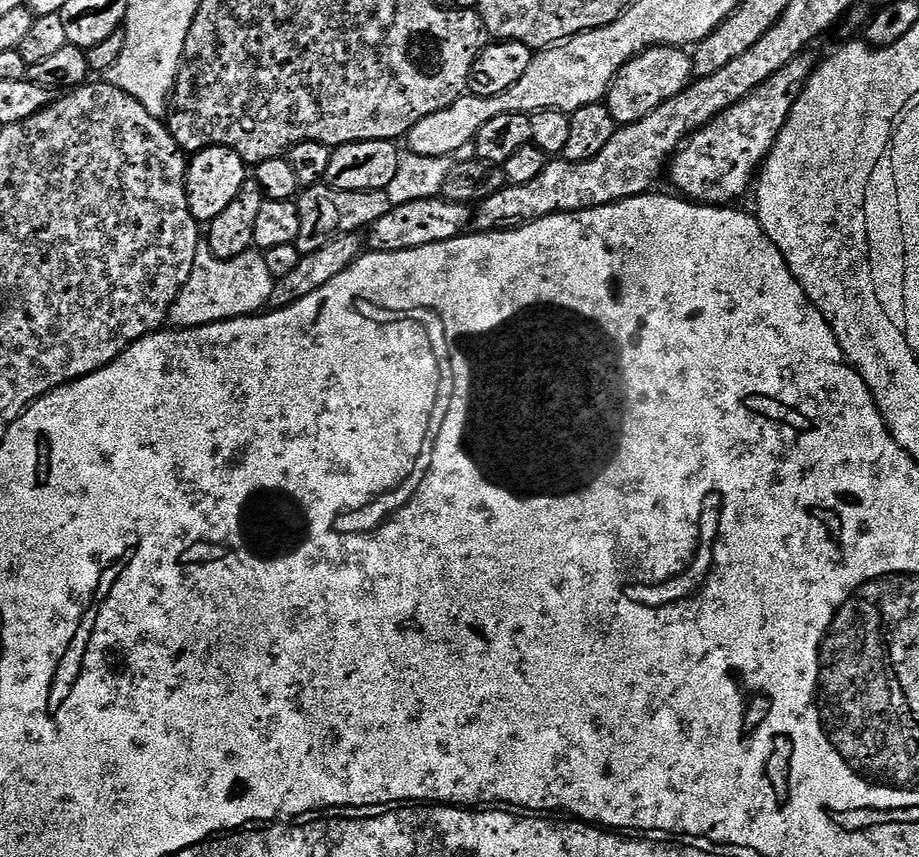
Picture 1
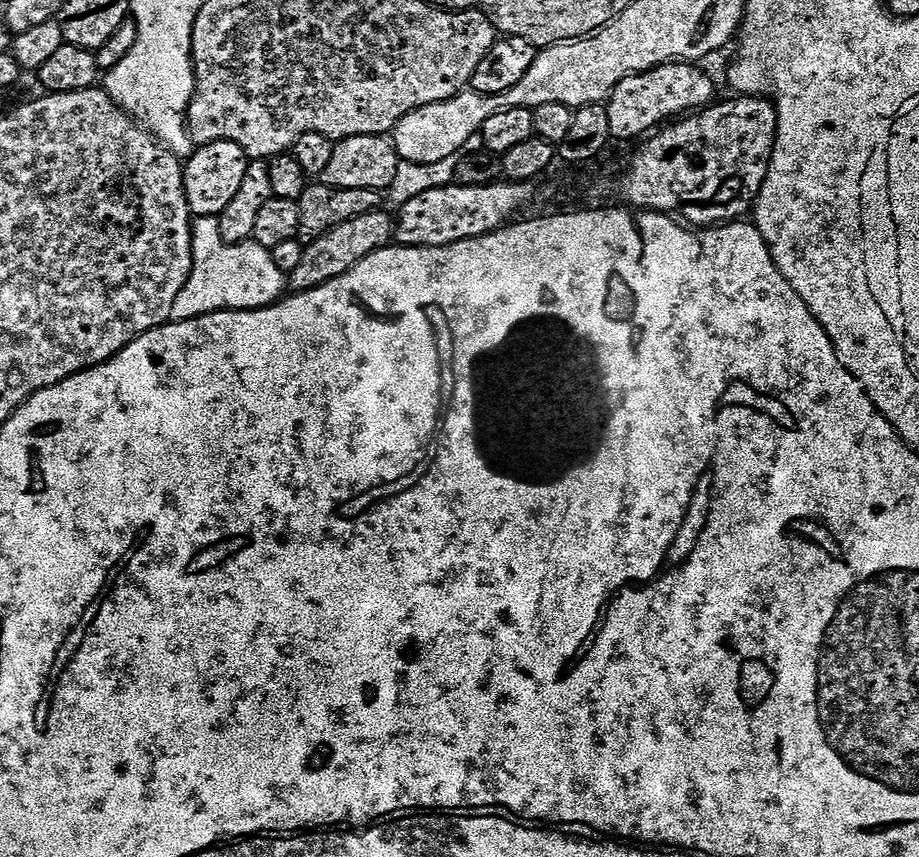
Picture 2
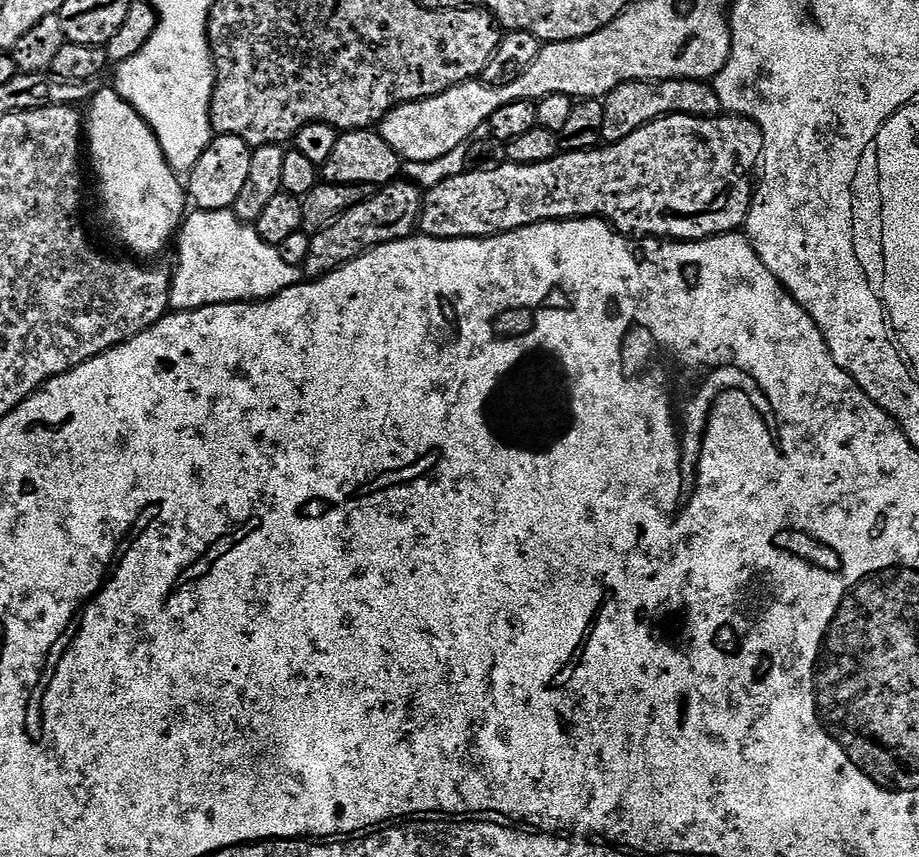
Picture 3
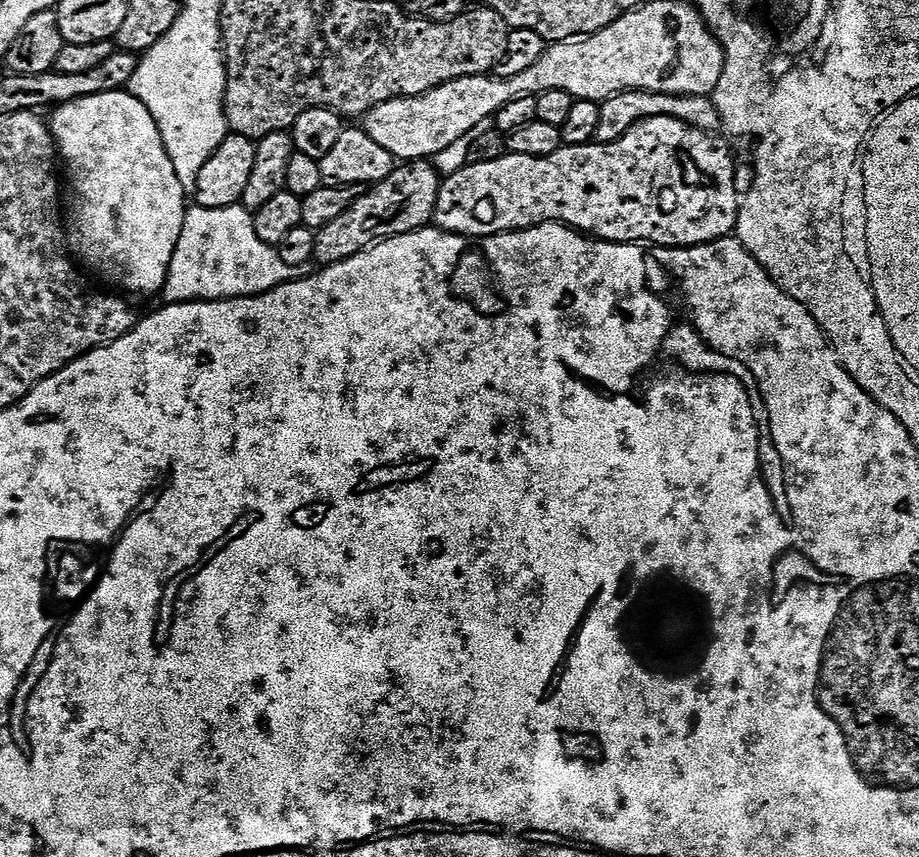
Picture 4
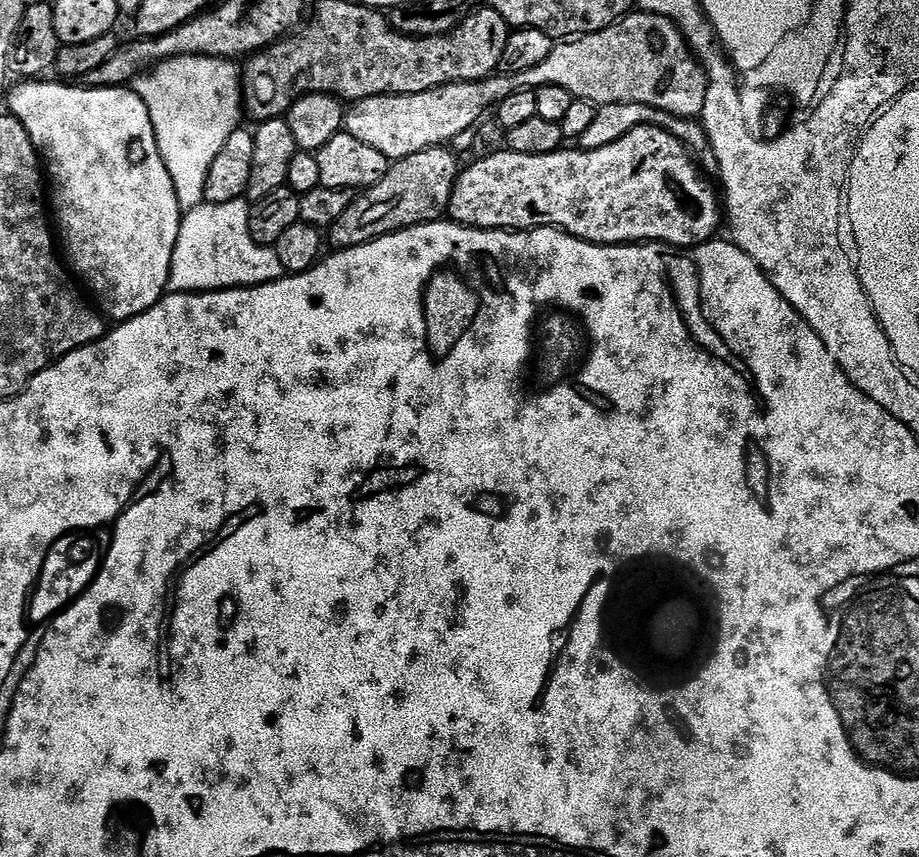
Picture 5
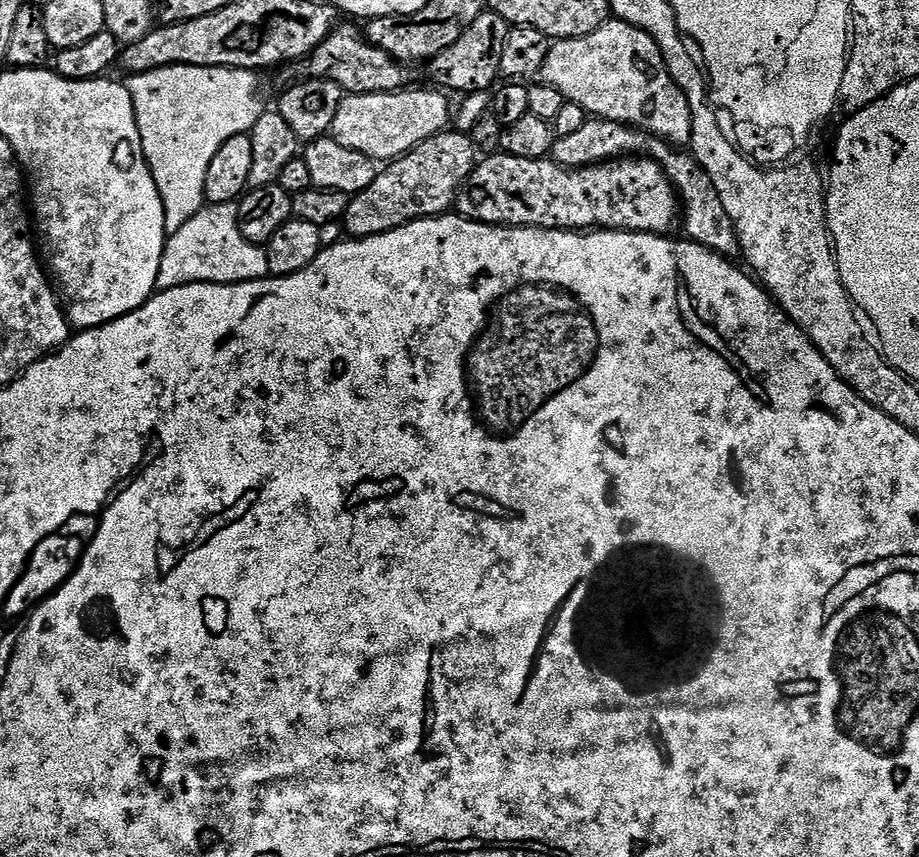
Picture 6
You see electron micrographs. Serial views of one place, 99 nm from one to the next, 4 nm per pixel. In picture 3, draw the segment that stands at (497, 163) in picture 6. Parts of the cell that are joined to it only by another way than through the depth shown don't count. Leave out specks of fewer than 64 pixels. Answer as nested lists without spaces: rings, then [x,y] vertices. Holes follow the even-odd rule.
[[[721,114],[715,118],[703,116],[662,116],[659,120],[652,120],[646,126],[634,130],[630,138],[622,138],[617,144],[608,144],[598,148],[591,148],[589,152],[565,152],[550,162],[537,164],[514,164],[505,162],[494,170],[481,172],[465,171],[456,177],[446,178],[440,185],[427,189],[424,198],[424,210],[420,215],[419,231],[426,236],[433,236],[439,240],[471,240],[485,236],[498,236],[501,232],[512,232],[515,228],[525,228],[531,224],[542,224],[546,220],[574,220],[577,218],[603,218],[616,229],[617,232],[631,234],[636,238],[667,238],[677,242],[689,240],[707,240],[710,236],[719,236],[725,232],[734,232],[745,227],[748,219],[748,207],[752,205],[754,184],[752,171],[757,171],[764,154],[764,135],[754,121],[746,116],[737,114]]]

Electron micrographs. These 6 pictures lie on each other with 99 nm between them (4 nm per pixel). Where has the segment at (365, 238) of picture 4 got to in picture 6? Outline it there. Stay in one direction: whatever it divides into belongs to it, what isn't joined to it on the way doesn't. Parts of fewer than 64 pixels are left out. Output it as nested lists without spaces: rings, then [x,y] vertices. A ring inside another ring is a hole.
[[[445,130],[429,140],[423,140],[417,148],[407,152],[405,156],[397,156],[387,165],[385,170],[377,171],[374,182],[366,190],[357,192],[348,202],[348,209],[344,215],[343,227],[348,227],[347,235],[352,238],[377,236],[383,232],[389,232],[412,220],[427,220],[434,216],[445,215],[448,208],[457,203],[458,197],[469,176],[476,169],[478,163],[478,149],[471,135],[467,131]]]

